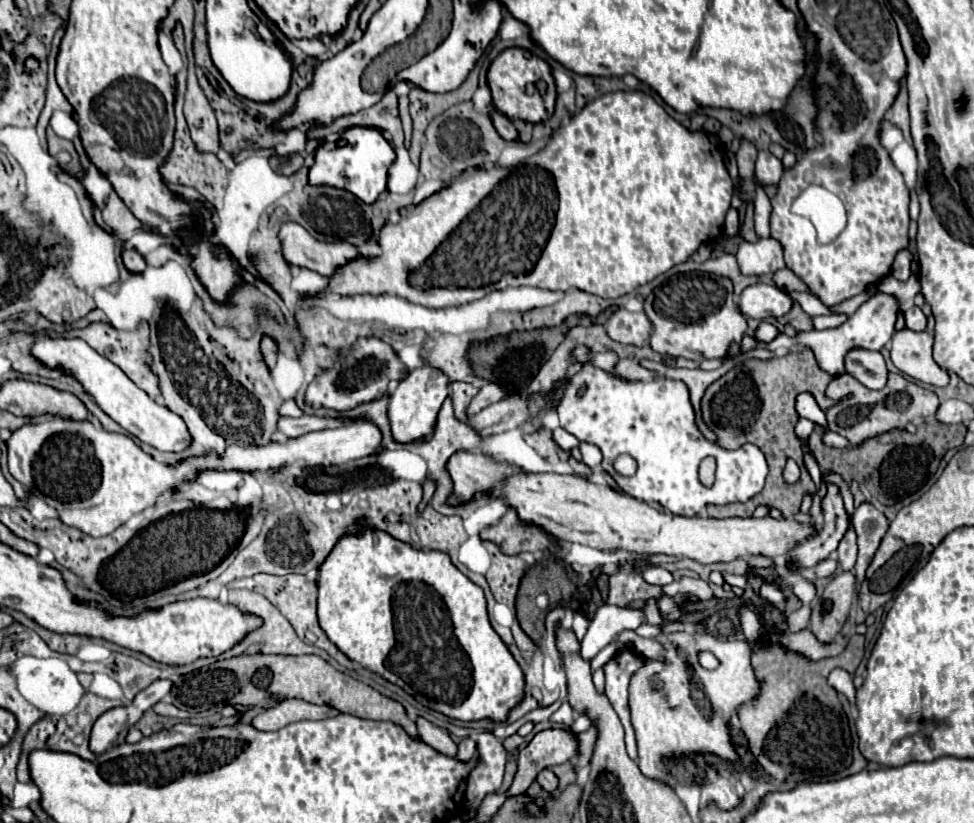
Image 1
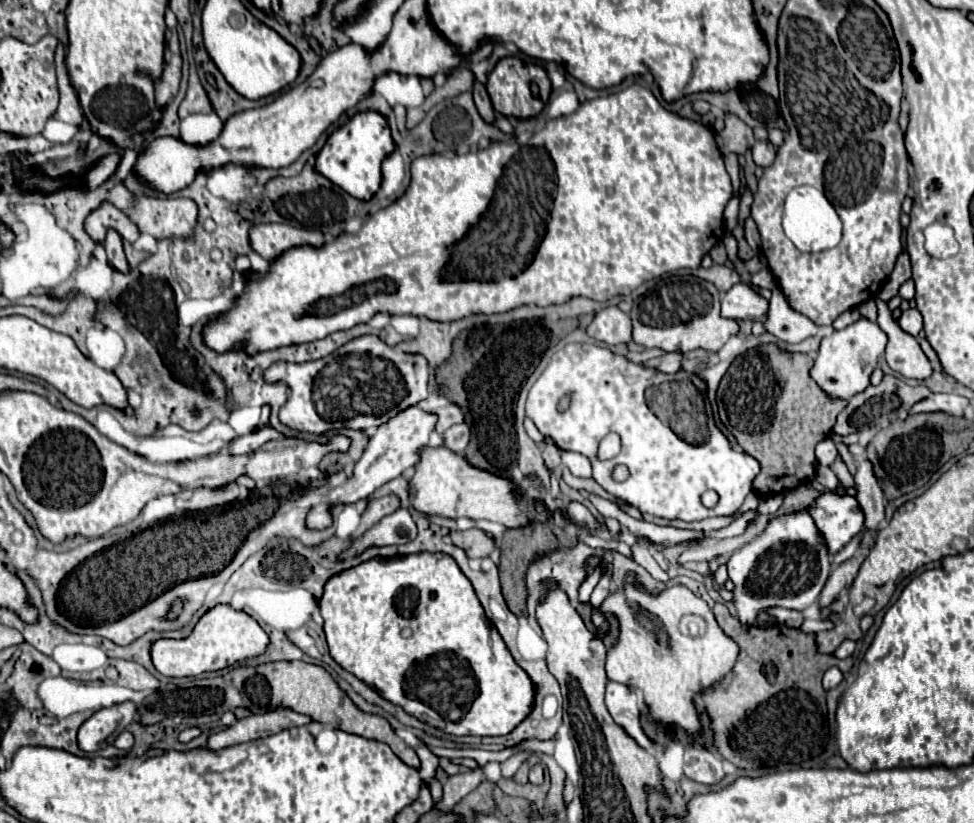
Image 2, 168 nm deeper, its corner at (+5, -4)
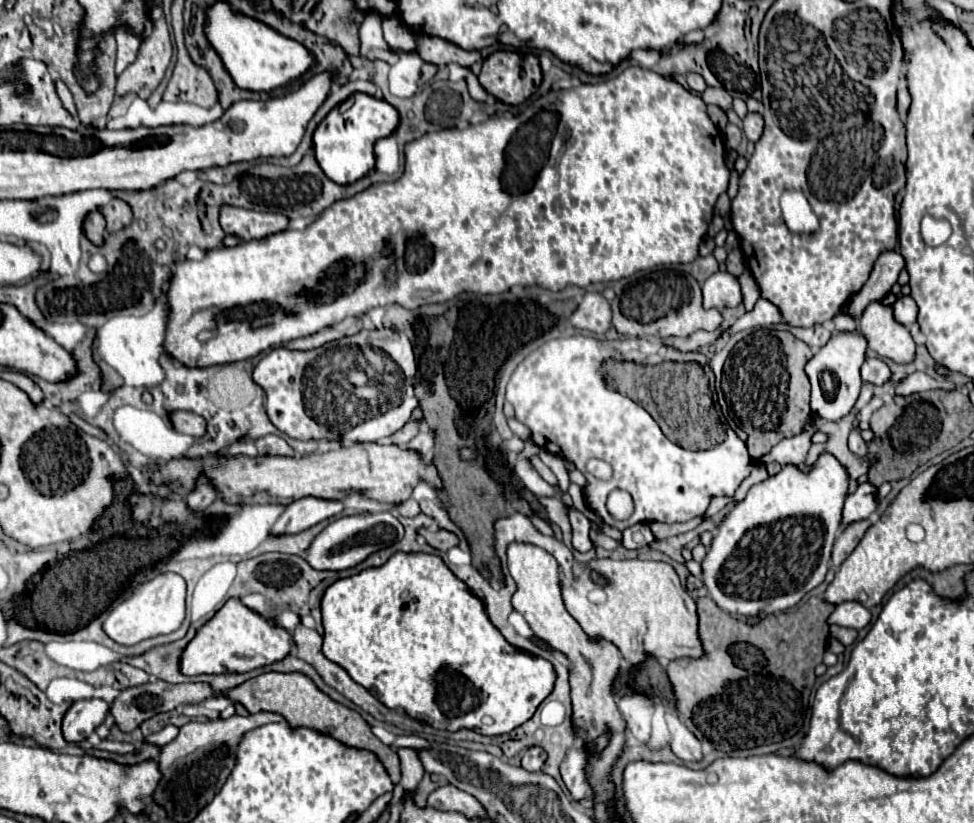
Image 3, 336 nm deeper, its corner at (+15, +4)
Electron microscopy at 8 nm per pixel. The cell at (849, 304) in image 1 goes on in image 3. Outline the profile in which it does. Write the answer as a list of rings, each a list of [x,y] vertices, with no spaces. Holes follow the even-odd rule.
[[[869,304],[857,324],[867,346],[881,358],[907,364],[915,358],[915,342],[909,330],[893,318],[893,308],[885,304]]]

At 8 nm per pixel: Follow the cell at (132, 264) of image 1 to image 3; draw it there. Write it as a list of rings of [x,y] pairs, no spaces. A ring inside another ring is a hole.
[[[89,212],[83,220],[83,232],[93,244],[103,242],[103,232],[105,232],[105,218],[101,212]]]

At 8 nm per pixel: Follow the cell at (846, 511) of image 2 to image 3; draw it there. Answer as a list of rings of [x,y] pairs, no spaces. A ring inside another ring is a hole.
[[[871,482],[859,484],[857,492],[849,494],[843,508],[843,522],[851,524],[863,518],[869,518],[877,508],[877,488]]]

